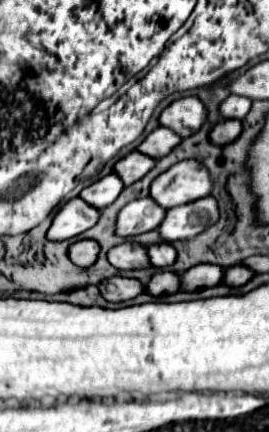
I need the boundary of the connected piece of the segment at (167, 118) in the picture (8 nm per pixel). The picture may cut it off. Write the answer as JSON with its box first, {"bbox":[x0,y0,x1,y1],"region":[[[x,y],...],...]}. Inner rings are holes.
{"bbox":[160,97,206,137],"region":[[[184,97],[162,111],[160,125],[176,131],[180,137],[190,137],[206,123],[206,113],[206,105],[198,97]]]}

